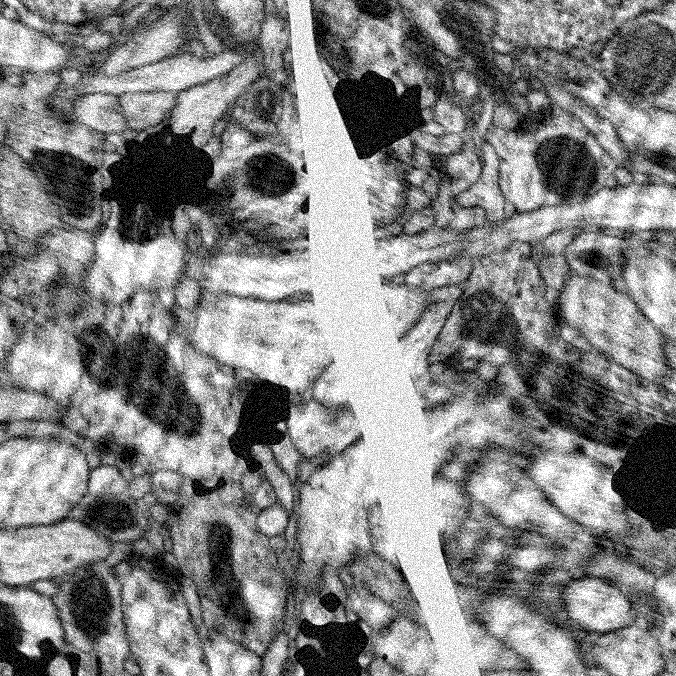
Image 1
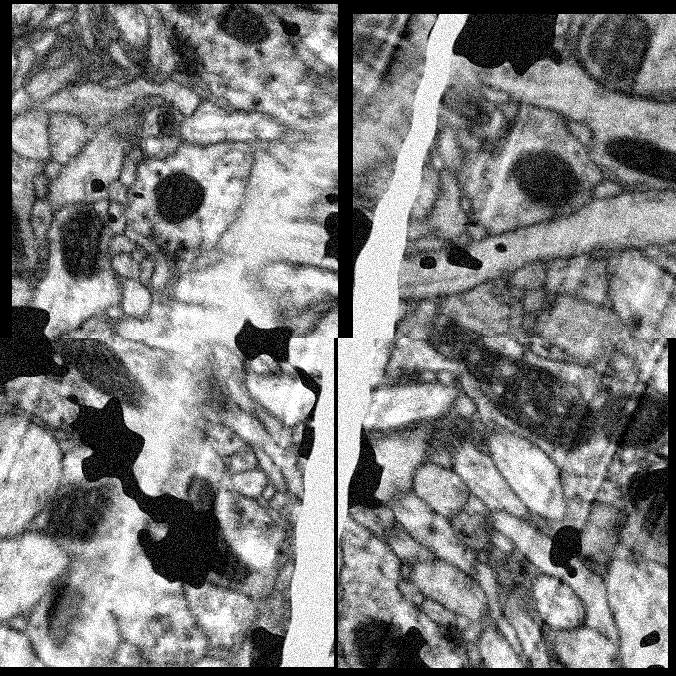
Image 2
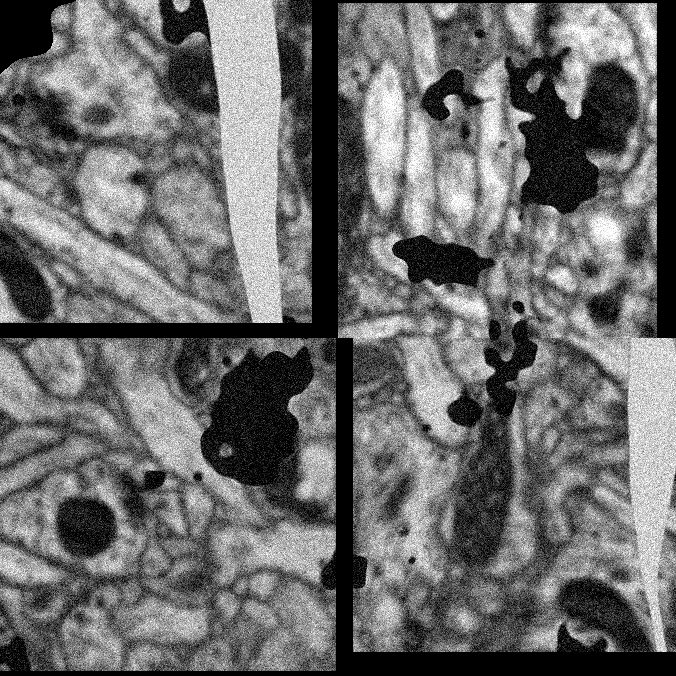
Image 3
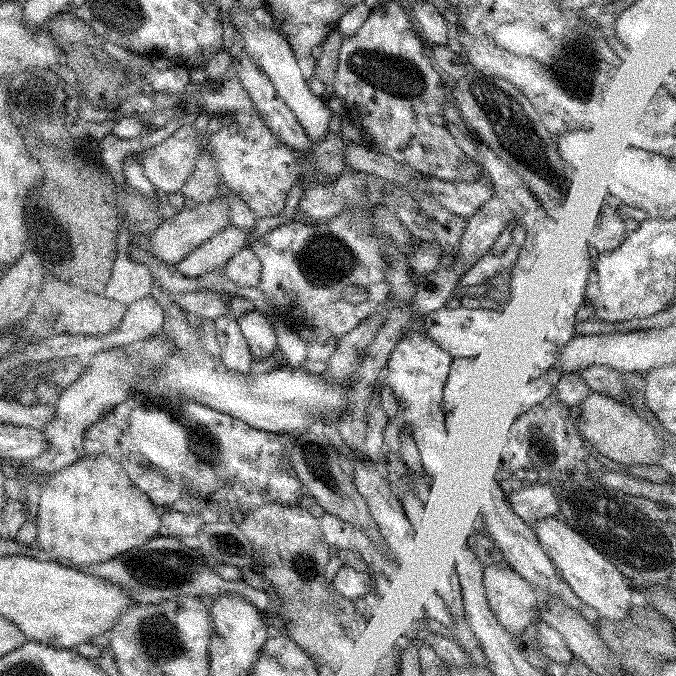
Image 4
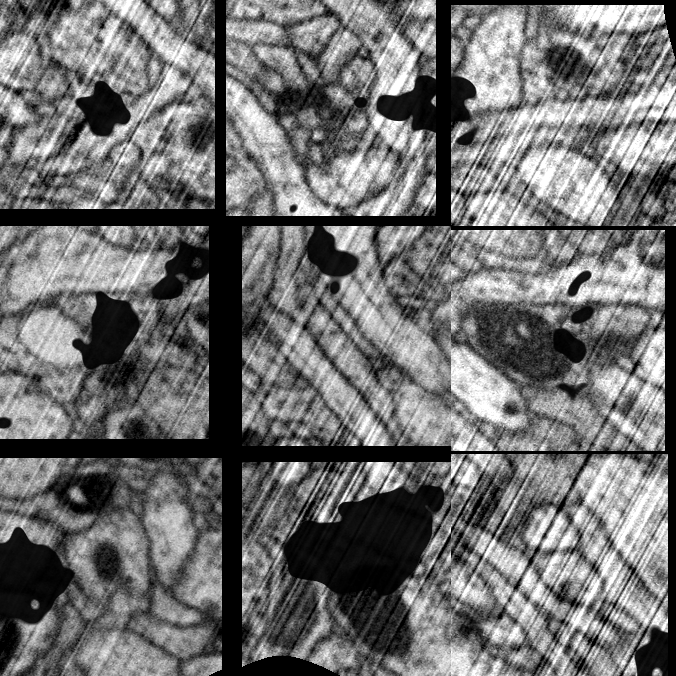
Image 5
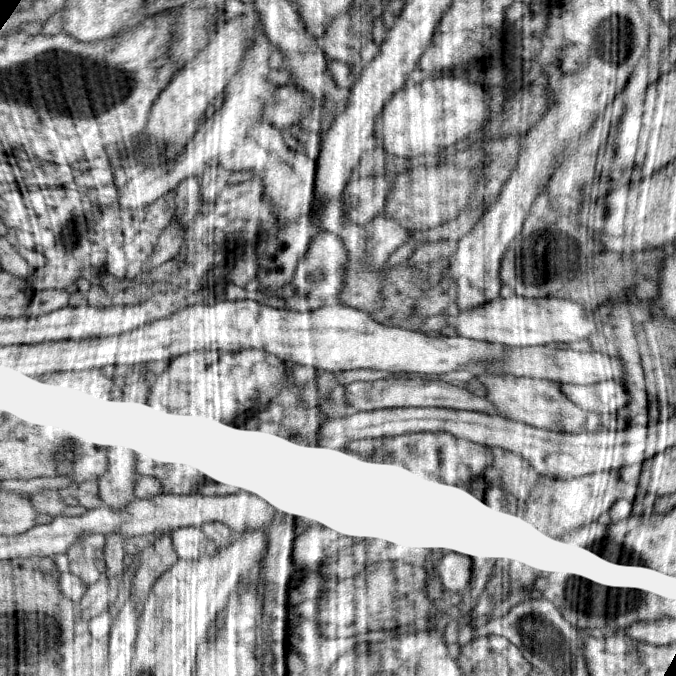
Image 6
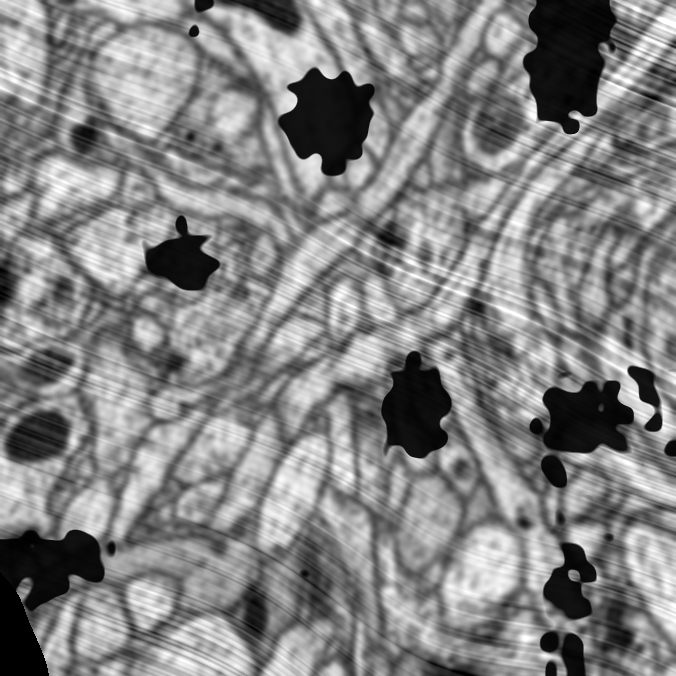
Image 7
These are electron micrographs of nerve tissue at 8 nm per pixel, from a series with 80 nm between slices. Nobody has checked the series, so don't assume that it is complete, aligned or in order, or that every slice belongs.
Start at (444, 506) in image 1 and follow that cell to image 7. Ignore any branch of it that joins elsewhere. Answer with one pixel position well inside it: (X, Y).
(224, 437)

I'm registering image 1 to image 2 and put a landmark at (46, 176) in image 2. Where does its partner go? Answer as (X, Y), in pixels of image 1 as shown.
(113, 143)

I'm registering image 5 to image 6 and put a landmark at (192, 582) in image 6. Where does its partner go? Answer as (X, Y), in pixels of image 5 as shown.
(91, 255)

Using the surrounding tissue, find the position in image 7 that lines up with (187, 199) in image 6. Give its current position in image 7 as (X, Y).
(561, 343)

